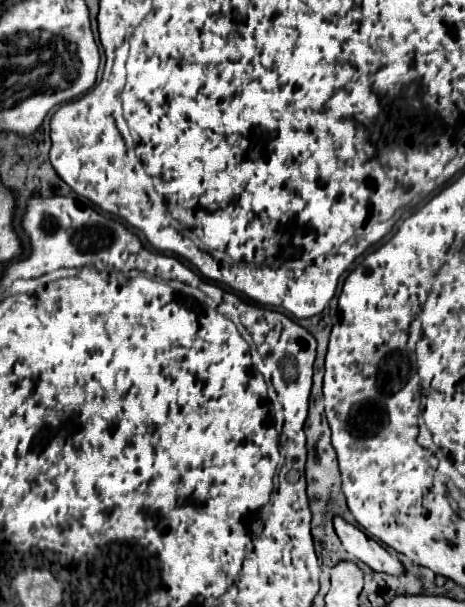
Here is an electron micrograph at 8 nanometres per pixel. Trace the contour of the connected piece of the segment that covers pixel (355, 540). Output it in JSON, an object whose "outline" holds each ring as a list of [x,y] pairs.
{"outline":[[[334,518],[334,528],[336,528],[336,534],[338,534],[344,550],[350,556],[368,564],[376,572],[384,572],[384,574],[392,574],[392,576],[406,574],[404,564],[396,556],[392,556],[382,544],[378,544],[372,536],[362,532],[360,528],[348,524],[342,518]]]}

